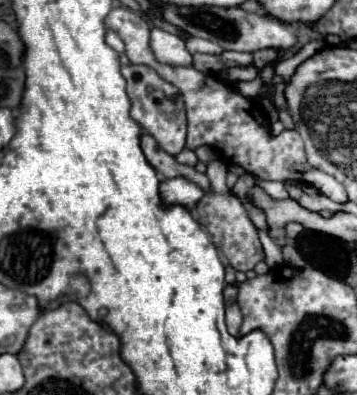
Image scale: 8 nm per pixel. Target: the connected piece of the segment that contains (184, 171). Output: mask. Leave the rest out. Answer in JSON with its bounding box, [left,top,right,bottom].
[142,135,210,193]

